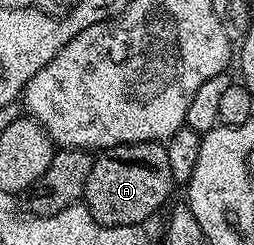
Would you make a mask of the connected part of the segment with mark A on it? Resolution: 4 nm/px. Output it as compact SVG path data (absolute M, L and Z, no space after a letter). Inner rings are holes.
M146 140L145 142L137 142L136 144L118 144L112 148L104 148L98 153L91 161L91 169L89 170L89 178L85 182L83 187L83 198L82 203L86 204L87 209L91 217L98 222L98 224L104 224L112 228L113 226L139 226L142 225L142 220L147 220L163 203L166 205L168 203L167 195L170 194L171 188L175 184L175 179L173 178L173 170L169 170L169 154L167 153L166 143L157 140Z

